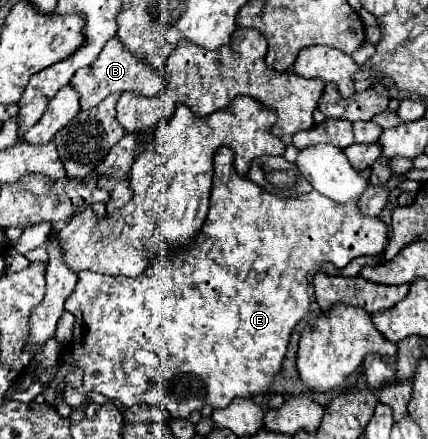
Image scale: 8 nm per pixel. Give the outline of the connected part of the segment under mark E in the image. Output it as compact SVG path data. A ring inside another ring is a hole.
M223 146L215 152L215 174L213 174L213 192L211 192L211 202L209 202L209 214L207 214L199 234L195 236L195 240L191 244L187 244L183 248L163 248L163 252L159 252L155 258L149 260L149 266L137 278L129 278L129 276L113 278L113 276L97 274L97 272L91 272L91 270L79 272L77 288L65 300L65 310L69 310L75 316L75 330L73 330L71 350L75 354L77 366L85 370L85 386L81 386L77 390L71 388L71 386L65 386L63 398L71 408L77 408L85 402L85 396L89 392L99 392L99 394L105 394L107 398L119 400L127 408L133 406L133 404L165 406L173 418L189 418L189 414L193 410L203 408L205 404L211 404L213 408L225 408L225 406L231 404L233 398L253 398L253 396L261 394L263 390L267 390L271 386L275 374L281 368L281 362L283 362L283 356L285 356L285 350L287 350L287 344L289 344L291 330L295 328L295 324L299 320L303 320L309 314L311 298L307 296L307 286L309 286L307 274L309 272L315 274L317 266L323 264L323 262L333 262L337 268L343 268L351 262L351 258L357 258L357 256L363 256L363 254L381 254L385 250L385 244L387 244L387 224L381 218L363 216L359 206L357 206L357 200L337 204L331 198L327 198L327 196L323 196L315 190L311 190L309 194L295 196L295 198L273 196L273 194L265 192L263 188L259 188L253 180L239 176L237 170L235 170L235 164L233 164L231 148ZM139 350L155 352L155 368L137 366L139 360L141 360L141 356L137 354Z

